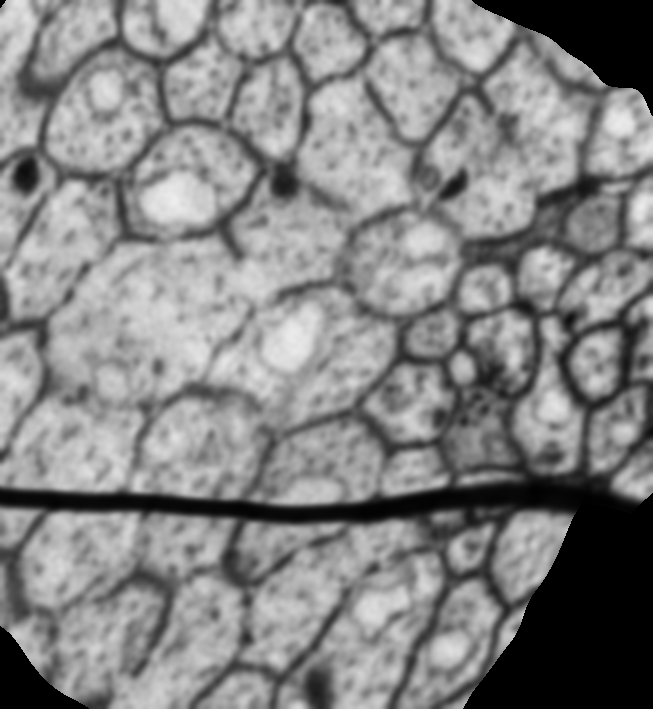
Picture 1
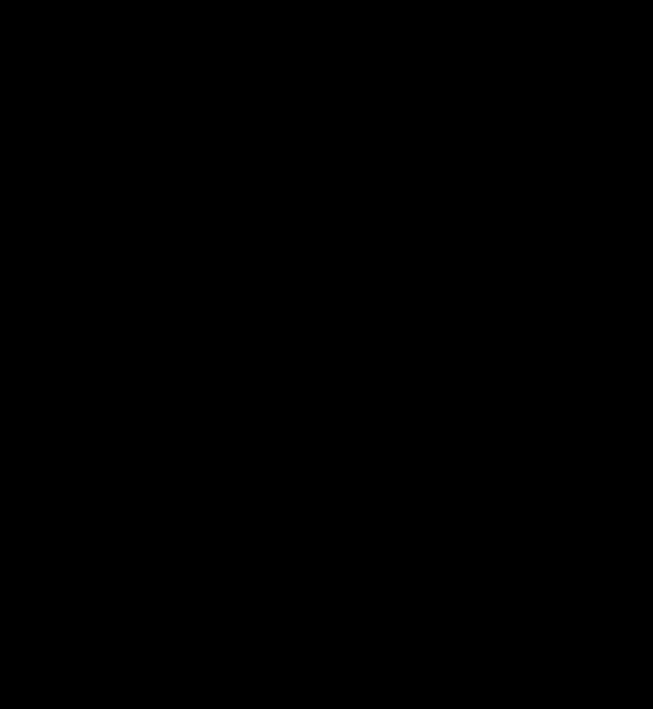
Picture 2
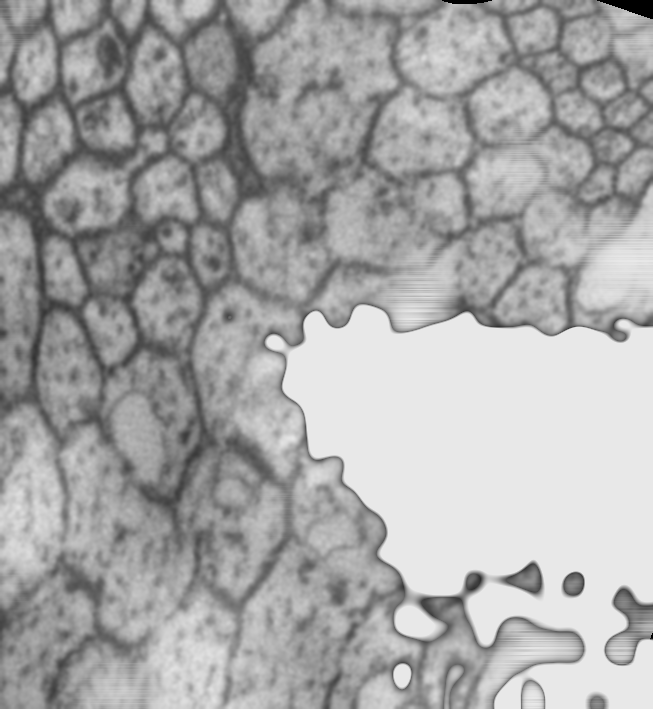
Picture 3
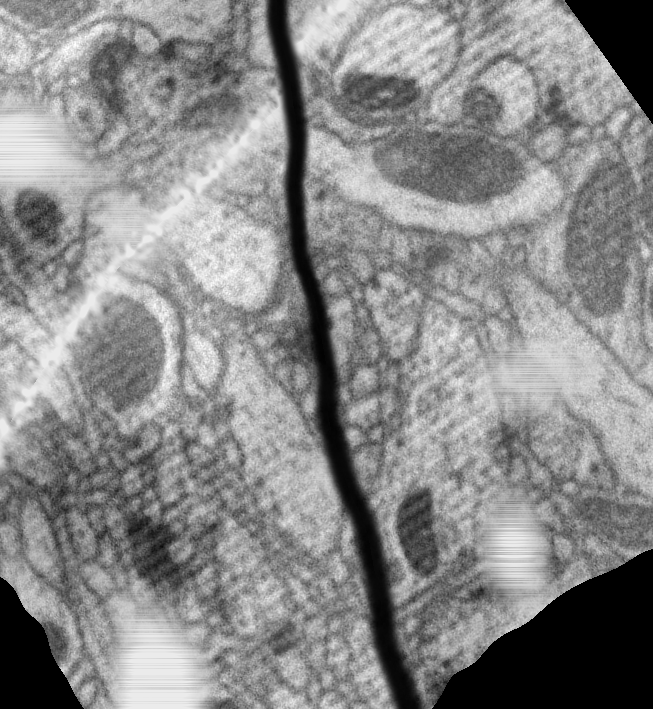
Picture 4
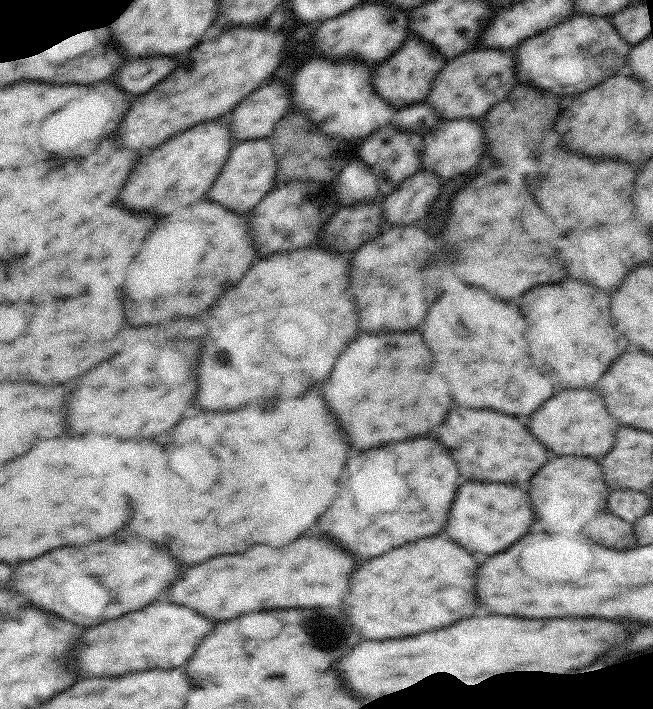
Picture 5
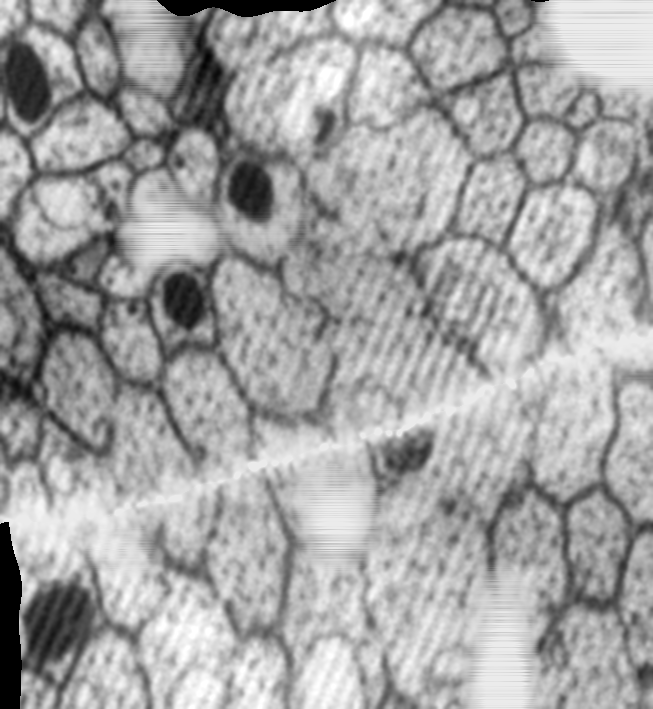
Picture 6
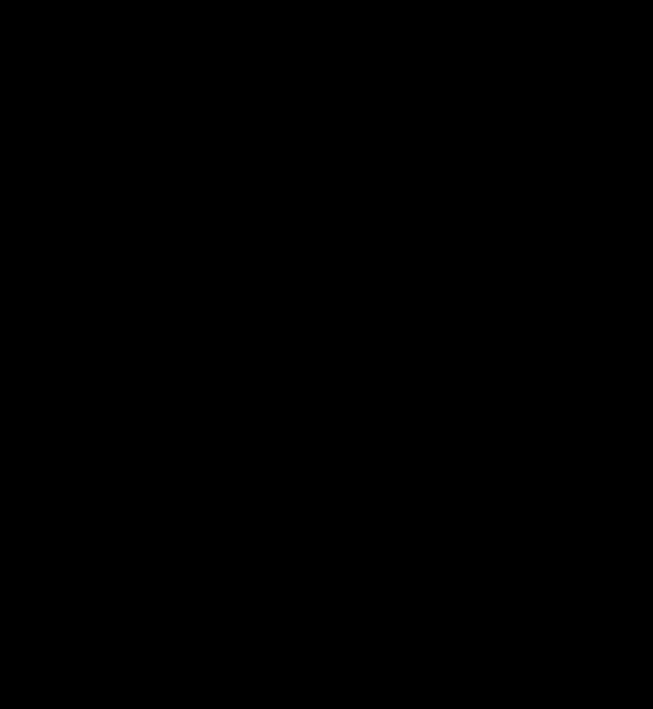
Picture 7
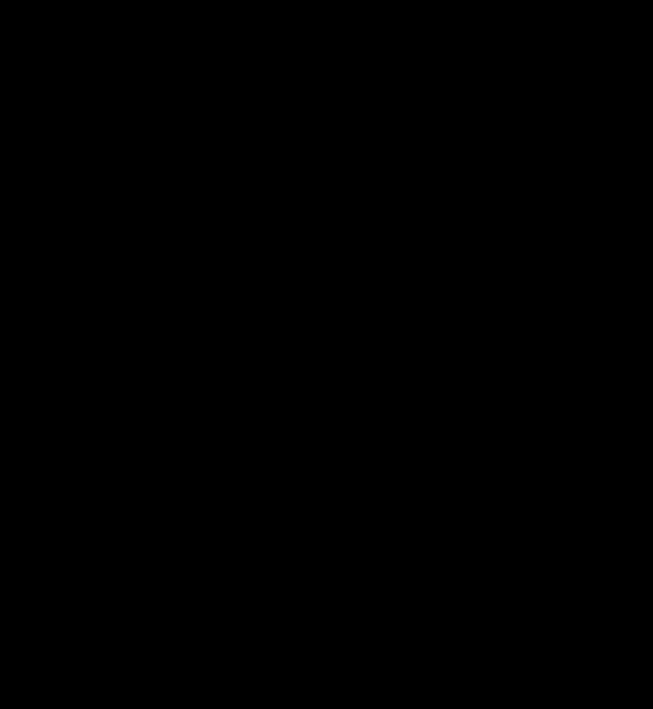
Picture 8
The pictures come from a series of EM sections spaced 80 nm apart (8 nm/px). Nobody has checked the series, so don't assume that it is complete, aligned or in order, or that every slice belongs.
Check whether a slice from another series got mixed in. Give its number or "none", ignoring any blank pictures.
4

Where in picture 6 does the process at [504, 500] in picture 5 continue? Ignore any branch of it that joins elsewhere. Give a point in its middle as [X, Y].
[559, 224]

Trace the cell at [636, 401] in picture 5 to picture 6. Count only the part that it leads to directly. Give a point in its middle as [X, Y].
[463, 45]

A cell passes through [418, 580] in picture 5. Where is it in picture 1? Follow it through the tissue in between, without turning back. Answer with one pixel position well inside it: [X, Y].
[73, 137]

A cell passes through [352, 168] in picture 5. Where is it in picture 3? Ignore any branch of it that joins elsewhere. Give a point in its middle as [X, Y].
[172, 238]

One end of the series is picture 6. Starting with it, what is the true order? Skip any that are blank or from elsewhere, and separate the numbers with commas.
6, 1, 3, 5

